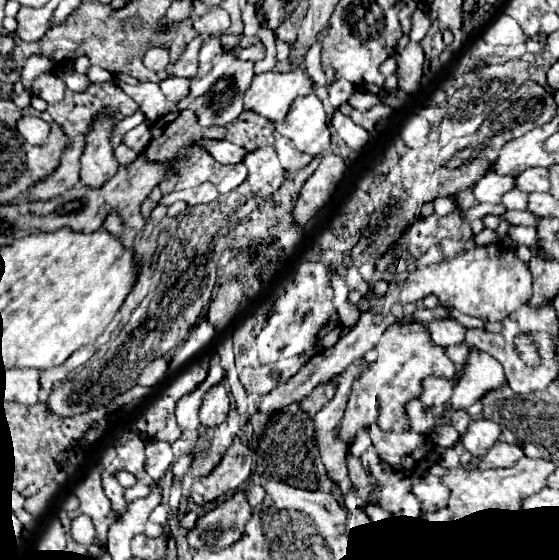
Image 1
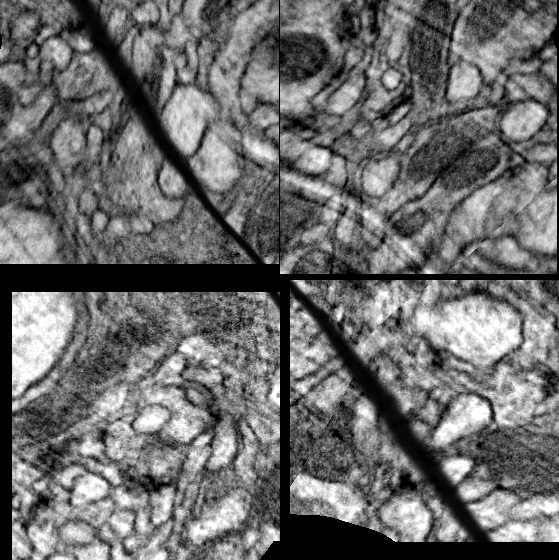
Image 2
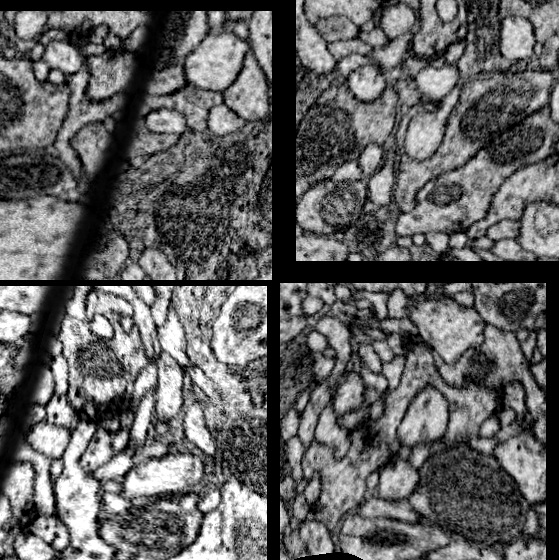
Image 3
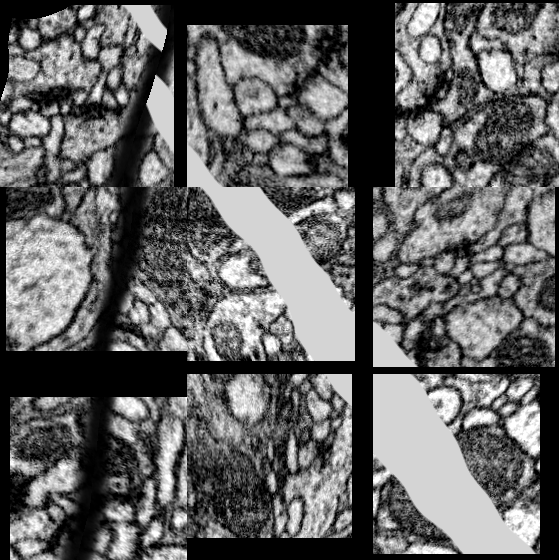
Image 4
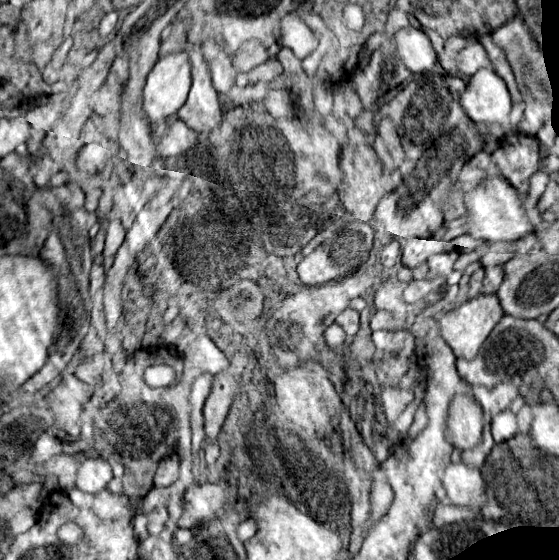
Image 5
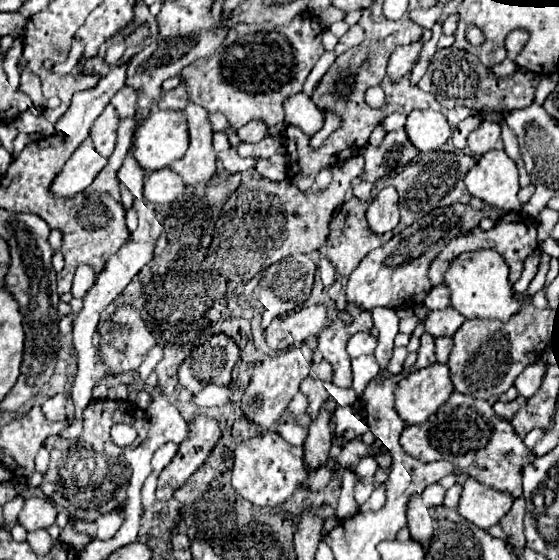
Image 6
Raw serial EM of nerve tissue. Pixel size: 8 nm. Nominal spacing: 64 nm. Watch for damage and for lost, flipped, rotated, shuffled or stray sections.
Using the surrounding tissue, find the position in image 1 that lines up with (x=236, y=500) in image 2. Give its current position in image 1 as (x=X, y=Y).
(x=234, y=457)

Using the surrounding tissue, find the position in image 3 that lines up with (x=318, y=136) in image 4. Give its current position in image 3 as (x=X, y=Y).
(x=385, y=54)

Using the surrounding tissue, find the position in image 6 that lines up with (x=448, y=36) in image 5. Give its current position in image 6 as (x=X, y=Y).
(x=465, y=117)

